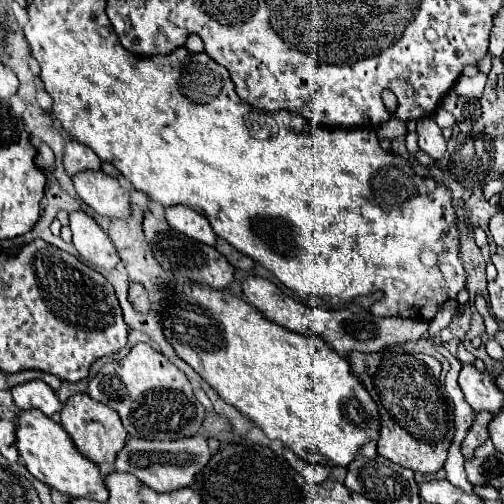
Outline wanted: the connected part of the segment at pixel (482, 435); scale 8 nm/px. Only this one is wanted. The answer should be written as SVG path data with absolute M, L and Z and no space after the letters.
M478 413L464 443L462 443L462 453L466 459L470 459L474 455L474 449L478 449L486 439L488 439L488 431L486 425L492 419L492 413Z

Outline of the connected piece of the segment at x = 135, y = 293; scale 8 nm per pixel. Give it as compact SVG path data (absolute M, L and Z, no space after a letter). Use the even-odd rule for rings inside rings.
M130 283L128 299L130 299L130 303L134 305L136 311L140 311L140 313L148 313L148 311L150 311L150 301L148 301L146 289L144 289L142 285L138 285L138 283Z

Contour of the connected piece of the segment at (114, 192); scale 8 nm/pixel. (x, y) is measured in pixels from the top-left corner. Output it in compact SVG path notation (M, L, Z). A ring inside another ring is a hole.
M94 171L78 173L72 181L80 199L96 213L110 219L128 217L128 213L132 213L130 193L118 183L118 179L108 177L102 171Z

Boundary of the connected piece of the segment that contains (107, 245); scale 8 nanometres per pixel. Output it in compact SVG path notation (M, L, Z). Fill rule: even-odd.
M84 211L70 213L70 229L72 243L84 261L102 269L114 269L118 265L120 257L116 247L90 215Z

